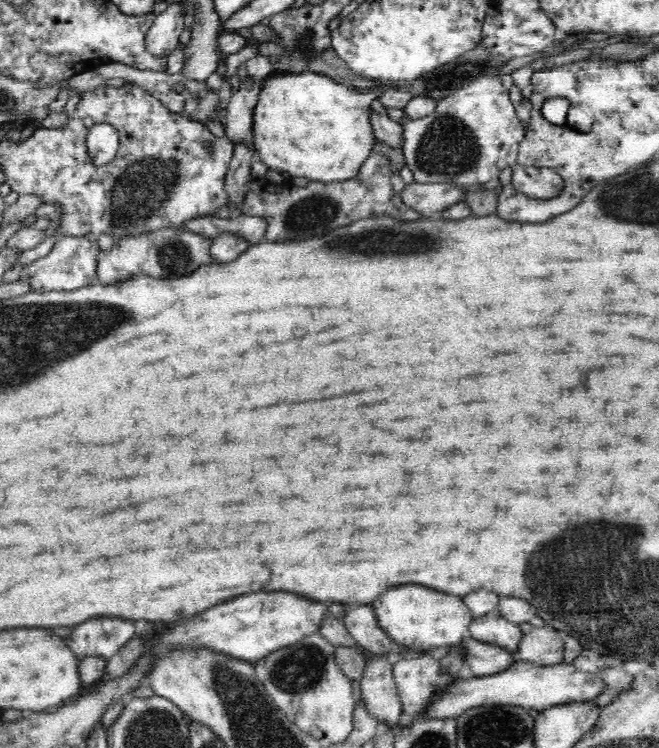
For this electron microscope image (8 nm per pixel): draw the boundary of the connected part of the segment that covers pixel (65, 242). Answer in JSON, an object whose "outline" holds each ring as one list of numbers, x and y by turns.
{"outline":[[60,236,52,248,52,252,28,266,24,266,20,280,30,282,32,292,72,292,84,288,88,284,100,282,98,278,98,254,100,246,94,238,86,236]]}

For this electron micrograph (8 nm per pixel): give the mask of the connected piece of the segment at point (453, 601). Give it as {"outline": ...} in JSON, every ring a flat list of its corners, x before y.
{"outline":[[394,586,374,602,374,610,378,616,378,626,402,650,402,658,408,658,406,654,410,654,410,656,426,654,430,648,438,648,438,646,454,648,458,644,462,644,462,640,466,638,466,634,470,632,470,626,474,622,474,616,462,598,442,594,442,592,430,590,426,586]]}

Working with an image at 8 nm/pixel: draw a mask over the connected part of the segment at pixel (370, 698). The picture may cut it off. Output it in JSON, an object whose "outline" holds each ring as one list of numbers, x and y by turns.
{"outline":[[374,656,370,660,362,678,364,708,378,720,382,730,394,730,400,726,400,716,404,712,394,680,394,662,386,660,386,656]]}

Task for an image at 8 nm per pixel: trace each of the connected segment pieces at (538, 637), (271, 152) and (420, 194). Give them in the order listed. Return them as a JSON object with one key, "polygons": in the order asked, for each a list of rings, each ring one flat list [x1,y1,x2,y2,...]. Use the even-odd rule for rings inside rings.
{"polygons":[[[552,626,532,628,520,642,518,654,524,662,538,664,538,666,554,666,562,664,566,656,566,642,564,634,554,630]],[[316,72,272,76,264,80,254,110,256,158,272,170,288,170,292,176,304,176,312,182,352,180,374,154,372,100,376,100,374,92,360,94]],[[414,180,414,184,406,186,406,190,402,192,402,198,406,206,410,206,412,210,420,212,426,218,434,218,434,216,440,216,450,206,458,204,464,194,468,194,466,186,456,182,422,184]]]}

